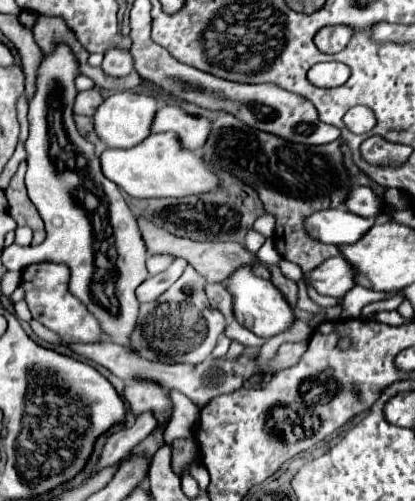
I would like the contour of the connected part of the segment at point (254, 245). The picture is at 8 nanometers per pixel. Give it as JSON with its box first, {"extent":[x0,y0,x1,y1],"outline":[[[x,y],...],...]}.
{"extent":[245,231,265,253],"outline":[[[249,231],[249,233],[247,233],[247,239],[245,239],[247,251],[257,253],[263,243],[265,243],[265,237],[263,237],[263,235],[259,235],[259,233],[255,233],[255,231]]]}

